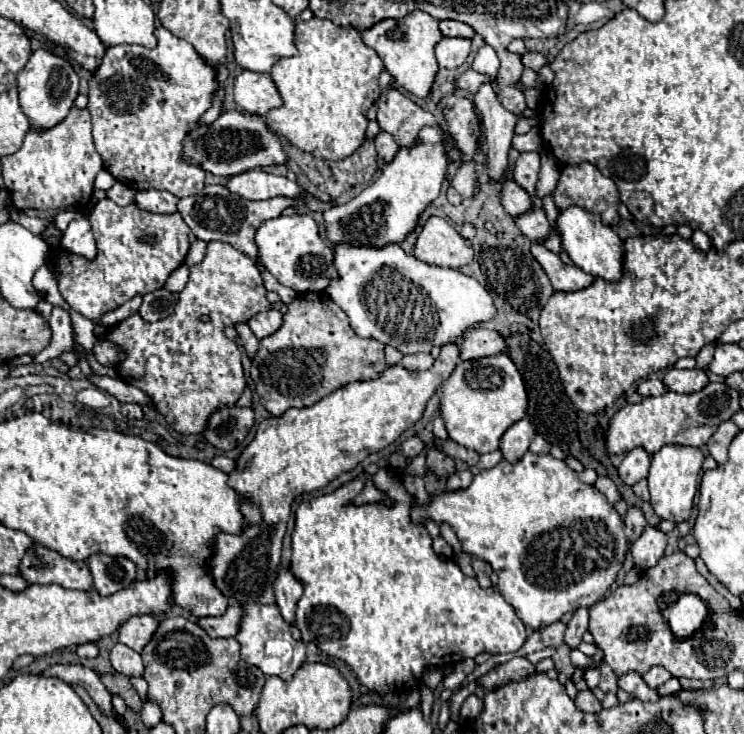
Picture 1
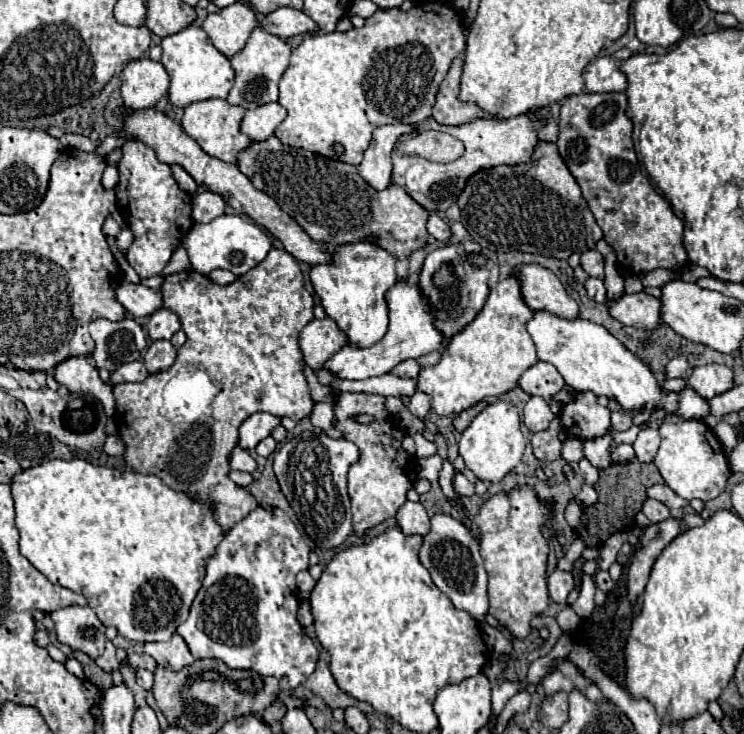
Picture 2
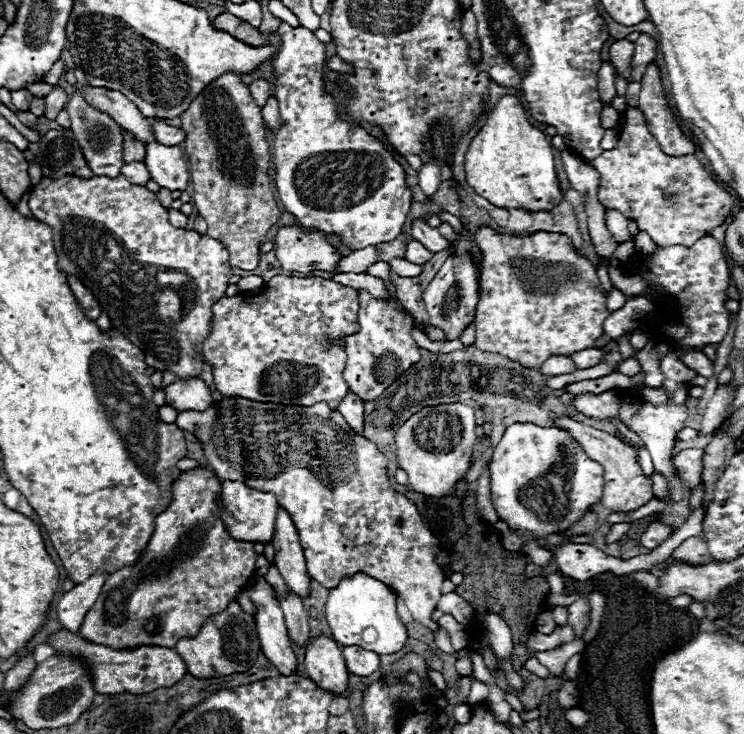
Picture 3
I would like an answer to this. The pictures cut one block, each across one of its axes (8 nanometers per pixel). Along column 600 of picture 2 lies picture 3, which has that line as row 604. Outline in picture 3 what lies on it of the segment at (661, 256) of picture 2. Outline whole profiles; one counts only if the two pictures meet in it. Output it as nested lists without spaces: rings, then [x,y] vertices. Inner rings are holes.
[[[200,466],[198,470],[184,472],[174,484],[174,502],[166,512],[158,514],[154,520],[154,534],[140,554],[140,558],[106,578],[102,592],[90,612],[84,616],[80,626],[80,636],[88,642],[102,644],[114,650],[138,648],[138,646],[176,646],[178,638],[192,638],[208,622],[210,616],[222,612],[230,600],[236,600],[240,590],[244,590],[256,570],[254,544],[238,542],[228,534],[226,524],[220,516],[218,506],[220,480],[212,468]]]

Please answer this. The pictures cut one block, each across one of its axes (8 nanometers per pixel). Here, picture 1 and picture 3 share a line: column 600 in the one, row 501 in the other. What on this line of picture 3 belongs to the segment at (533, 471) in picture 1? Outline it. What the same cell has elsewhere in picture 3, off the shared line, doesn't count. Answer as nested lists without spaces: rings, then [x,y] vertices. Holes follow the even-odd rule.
[[[514,422],[506,428],[502,440],[494,448],[490,462],[490,486],[492,486],[492,502],[500,520],[508,526],[530,532],[536,542],[548,538],[554,532],[562,532],[572,526],[576,520],[584,516],[584,512],[600,502],[604,484],[604,470],[600,464],[590,460],[582,446],[570,436],[570,432],[560,428],[542,428],[532,422]]]

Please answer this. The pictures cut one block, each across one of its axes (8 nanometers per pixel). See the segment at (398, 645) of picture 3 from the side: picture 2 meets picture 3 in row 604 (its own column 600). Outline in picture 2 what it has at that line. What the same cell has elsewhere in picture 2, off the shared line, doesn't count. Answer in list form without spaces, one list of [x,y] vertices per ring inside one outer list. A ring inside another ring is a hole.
[[[536,312],[528,322],[528,334],[534,338],[538,358],[550,362],[564,376],[566,384],[576,392],[594,392],[596,396],[614,398],[620,406],[630,410],[666,410],[684,420],[704,420],[710,414],[710,404],[706,398],[696,394],[692,388],[680,392],[666,392],[654,378],[652,370],[618,338],[614,338],[604,326],[592,324],[588,320],[564,320],[548,312]]]

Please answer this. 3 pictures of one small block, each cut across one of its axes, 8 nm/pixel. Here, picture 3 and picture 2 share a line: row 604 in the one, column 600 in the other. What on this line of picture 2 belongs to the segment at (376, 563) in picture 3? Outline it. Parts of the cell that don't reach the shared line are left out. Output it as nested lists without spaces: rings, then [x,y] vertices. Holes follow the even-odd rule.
[[[574,392],[574,400],[570,400],[562,408],[560,420],[568,436],[590,440],[608,432],[610,410],[598,406],[596,396],[592,392]]]

